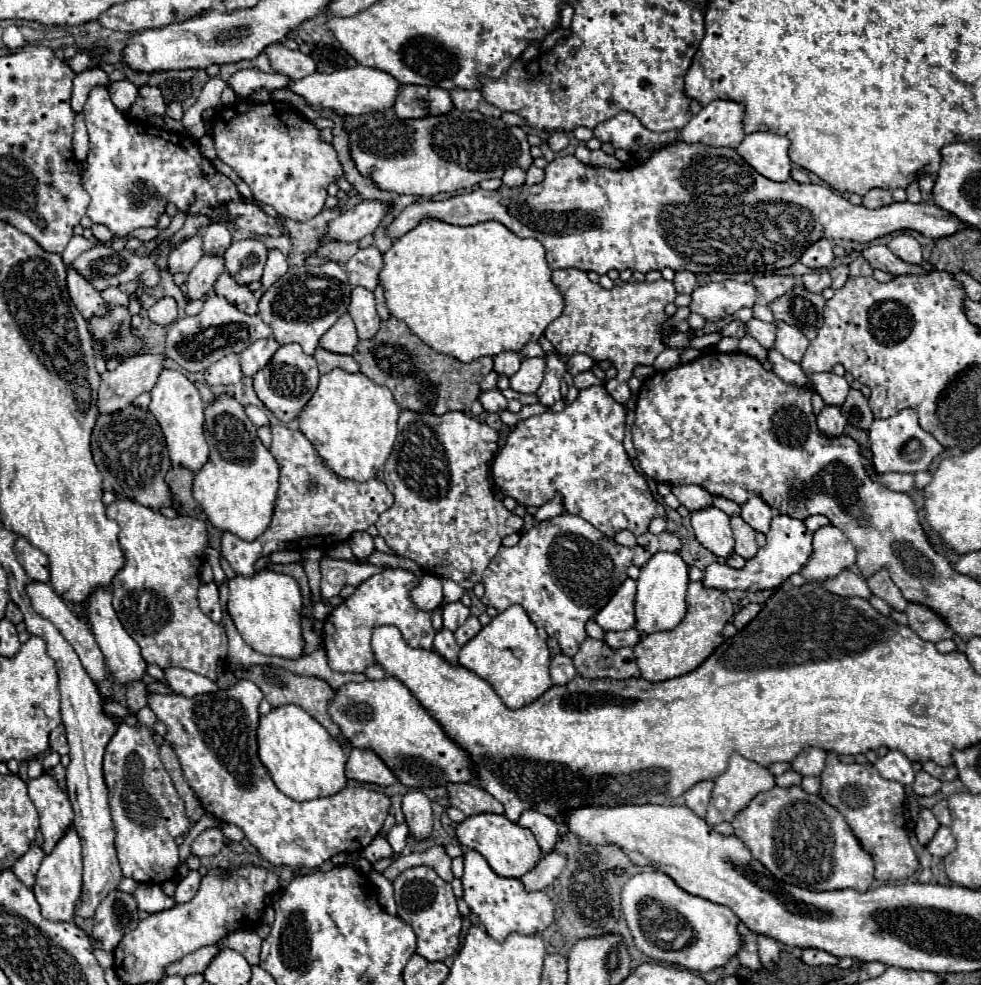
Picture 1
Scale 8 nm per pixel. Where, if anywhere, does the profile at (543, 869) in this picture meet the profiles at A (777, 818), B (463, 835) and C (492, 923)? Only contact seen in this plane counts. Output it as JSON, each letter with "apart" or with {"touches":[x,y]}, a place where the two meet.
{"A":"apart","B":{"touches":[531,868]},"C":{"touches":[530,891]}}

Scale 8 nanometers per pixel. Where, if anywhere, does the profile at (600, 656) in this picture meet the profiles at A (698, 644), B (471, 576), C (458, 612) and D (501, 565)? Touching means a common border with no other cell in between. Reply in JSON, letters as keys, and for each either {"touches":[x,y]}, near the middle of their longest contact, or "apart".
{"A":{"touches":[637,662]},"B":"apart","C":"apart","D":{"touches":[579,646]}}

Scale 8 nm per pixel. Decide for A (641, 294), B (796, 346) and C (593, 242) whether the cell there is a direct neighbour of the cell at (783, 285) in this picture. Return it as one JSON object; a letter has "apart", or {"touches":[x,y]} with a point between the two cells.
{"A":"apart","B":"apart","C":{"touches":[765,274]}}

